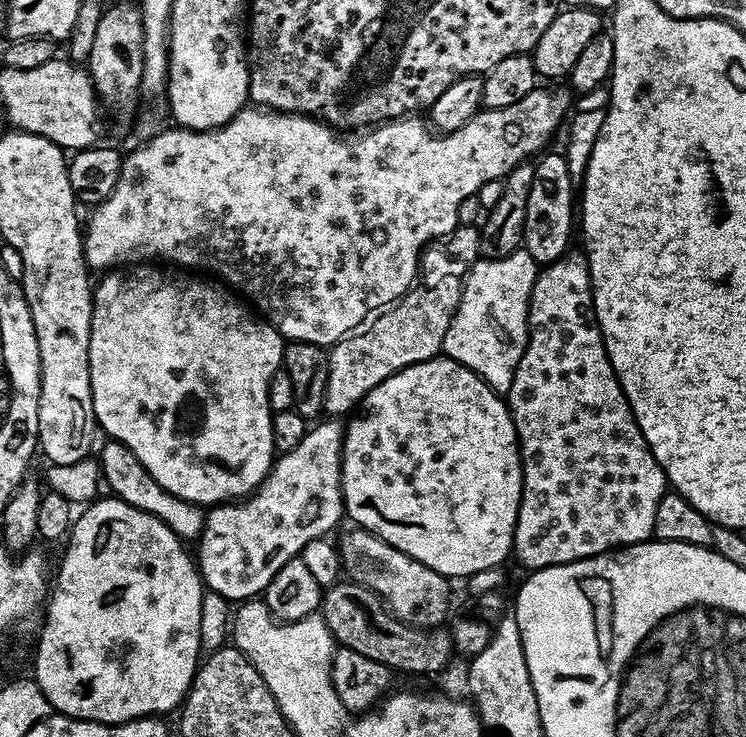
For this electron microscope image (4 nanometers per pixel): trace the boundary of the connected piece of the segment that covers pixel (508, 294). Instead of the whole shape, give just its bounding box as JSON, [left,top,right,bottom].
[443,250,537,394]

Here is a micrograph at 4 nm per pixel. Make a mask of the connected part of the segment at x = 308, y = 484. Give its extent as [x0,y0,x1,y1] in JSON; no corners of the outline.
[198,418,345,602]

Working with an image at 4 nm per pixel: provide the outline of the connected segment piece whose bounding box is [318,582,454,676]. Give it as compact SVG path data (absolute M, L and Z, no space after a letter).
M337 582L325 587L318 612L339 647L355 650L365 658L391 668L393 673L413 672L416 676L424 676L427 672L442 671L454 659L452 634L447 627L426 629L403 624L389 612L379 594L362 584Z

